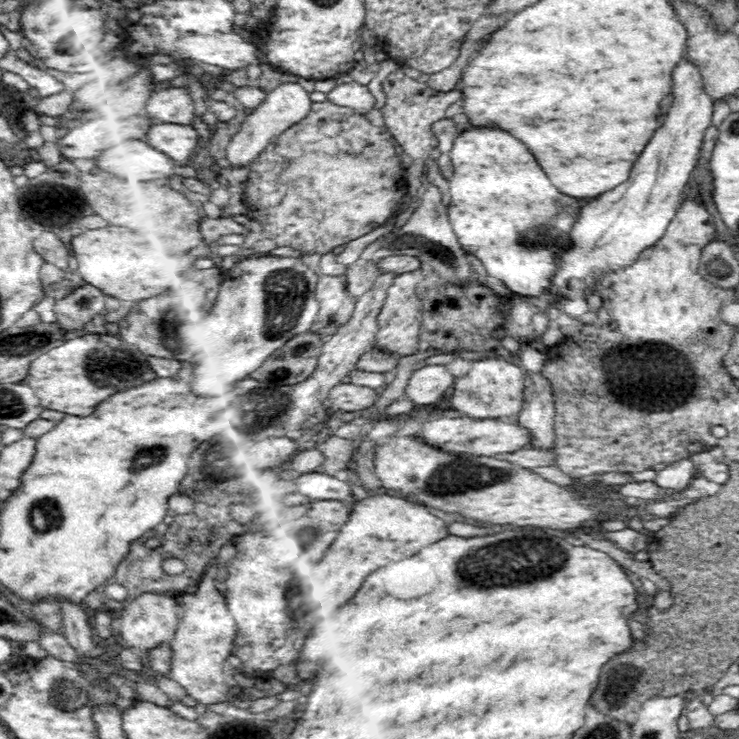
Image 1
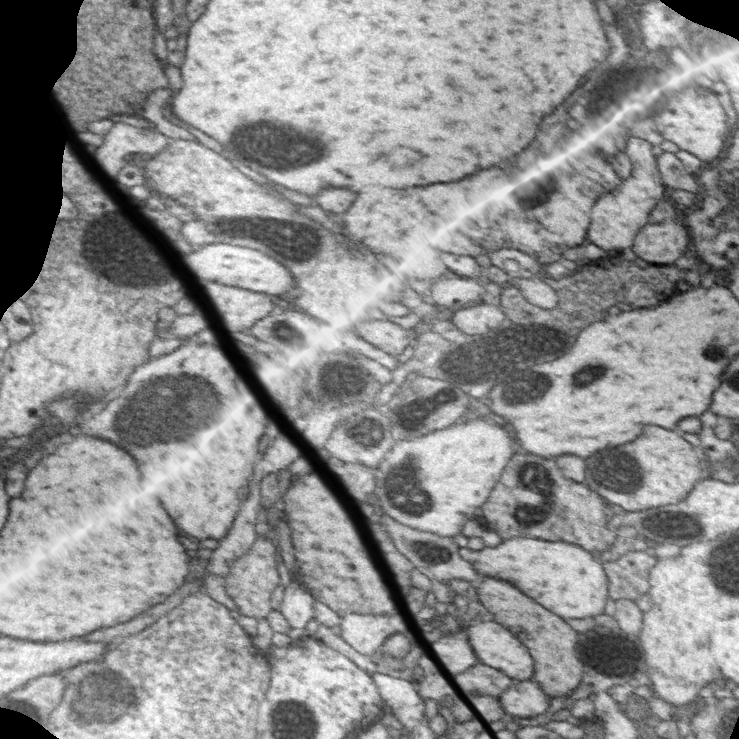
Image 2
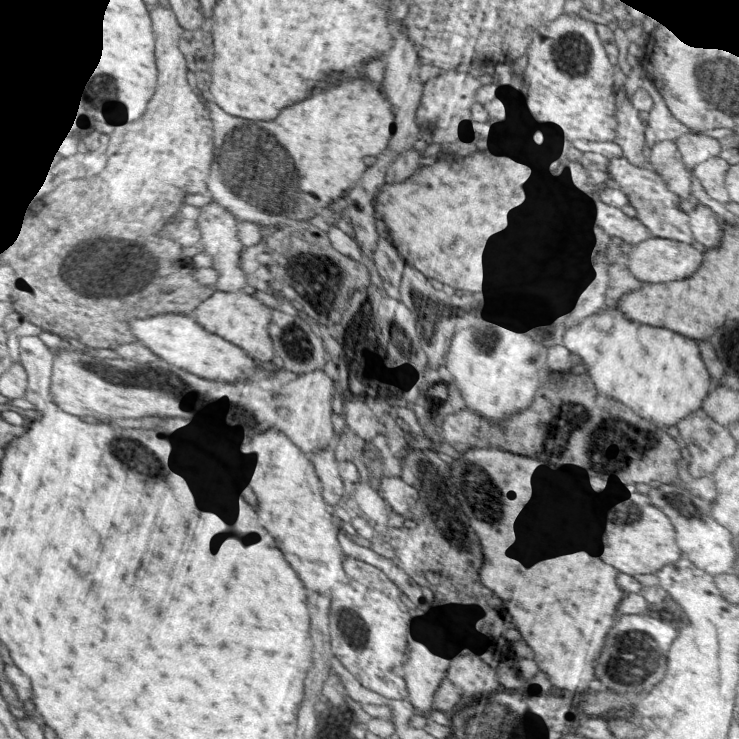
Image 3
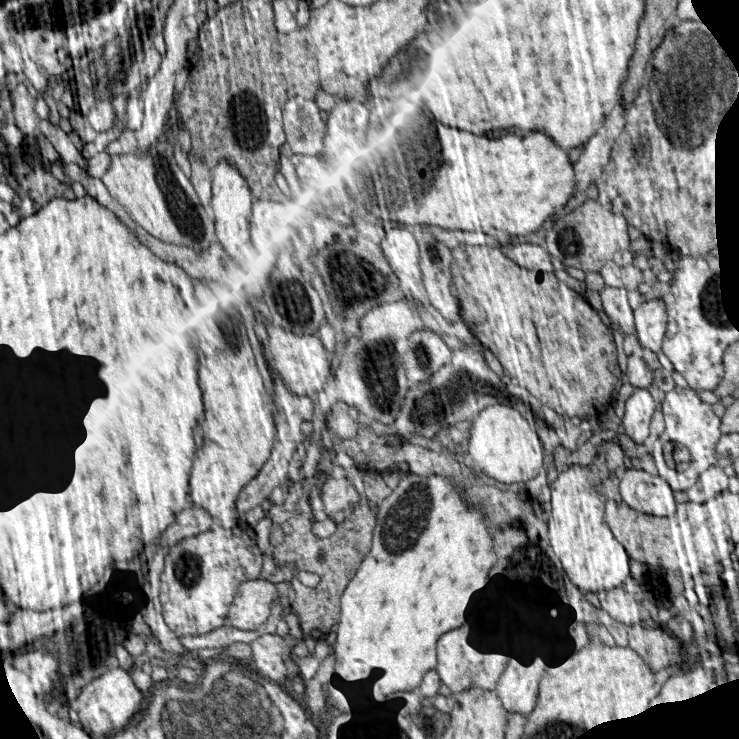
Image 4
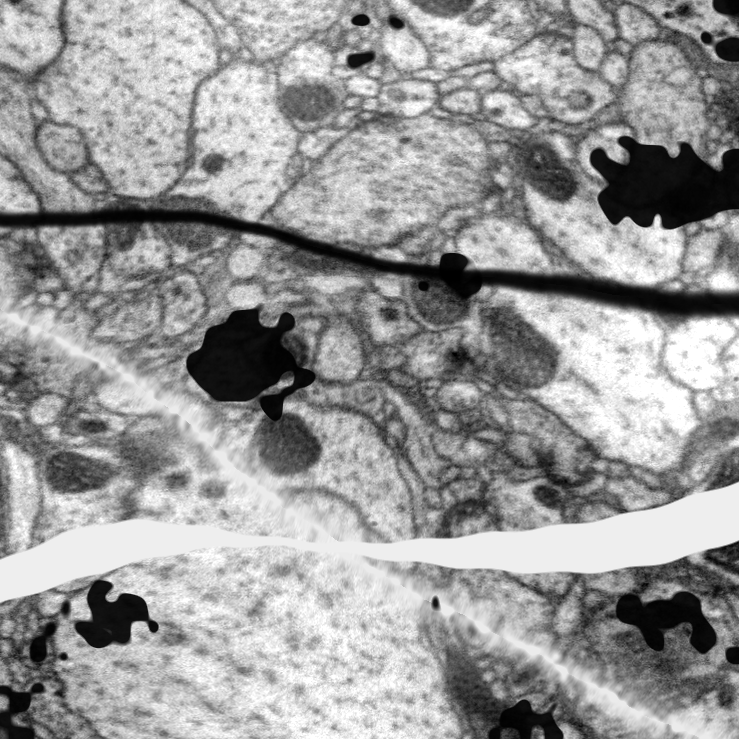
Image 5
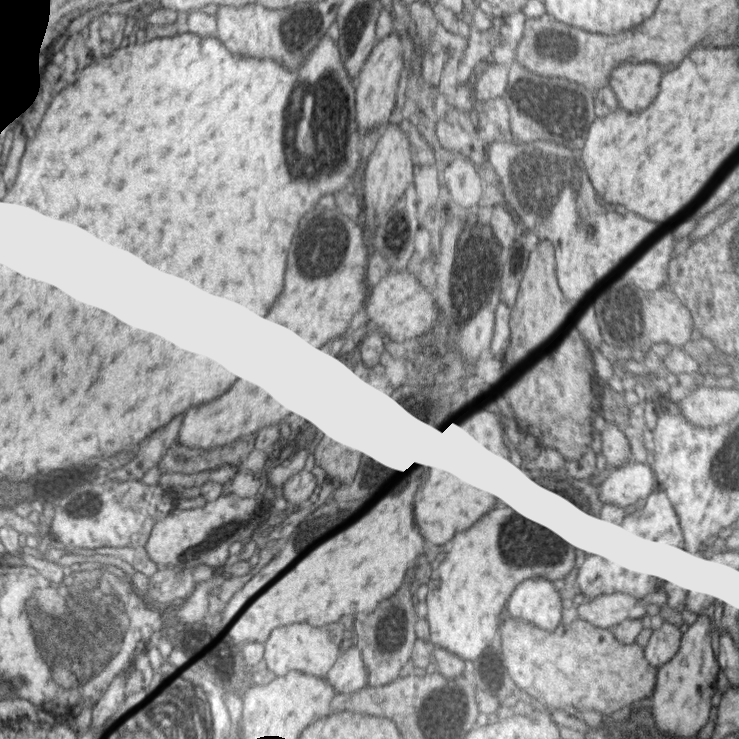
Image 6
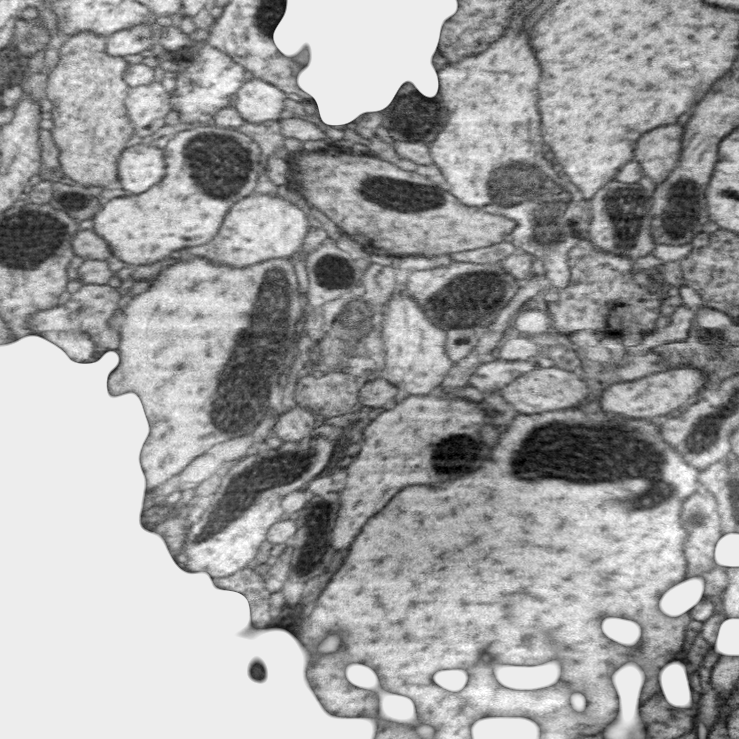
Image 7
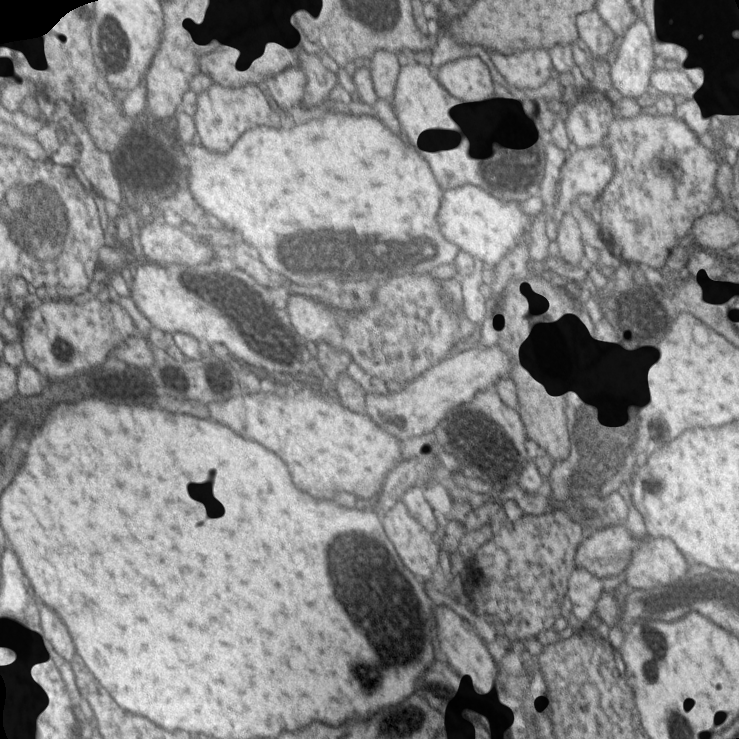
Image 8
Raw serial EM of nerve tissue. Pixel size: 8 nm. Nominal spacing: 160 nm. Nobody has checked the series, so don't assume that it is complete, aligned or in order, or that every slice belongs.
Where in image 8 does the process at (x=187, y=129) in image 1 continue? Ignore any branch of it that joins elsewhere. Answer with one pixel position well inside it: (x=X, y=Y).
(x=589, y=171)

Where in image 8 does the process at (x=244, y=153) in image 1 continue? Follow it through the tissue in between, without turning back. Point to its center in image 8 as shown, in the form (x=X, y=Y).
(x=719, y=231)

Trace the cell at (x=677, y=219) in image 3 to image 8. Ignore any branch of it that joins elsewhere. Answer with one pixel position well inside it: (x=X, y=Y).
(x=588, y=121)

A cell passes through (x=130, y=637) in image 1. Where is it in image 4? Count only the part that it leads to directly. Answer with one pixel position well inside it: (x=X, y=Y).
(x=270, y=652)

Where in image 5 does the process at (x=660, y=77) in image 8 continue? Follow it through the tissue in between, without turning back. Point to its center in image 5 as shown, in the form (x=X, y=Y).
(x=583, y=6)

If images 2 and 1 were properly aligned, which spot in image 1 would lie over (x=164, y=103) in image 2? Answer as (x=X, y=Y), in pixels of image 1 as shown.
(x=643, y=554)

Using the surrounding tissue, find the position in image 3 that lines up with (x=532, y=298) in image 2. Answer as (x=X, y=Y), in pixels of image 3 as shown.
(x=425, y=558)

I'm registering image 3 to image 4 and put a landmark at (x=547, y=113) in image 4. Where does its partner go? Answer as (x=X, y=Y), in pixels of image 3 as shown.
(x=325, y=38)

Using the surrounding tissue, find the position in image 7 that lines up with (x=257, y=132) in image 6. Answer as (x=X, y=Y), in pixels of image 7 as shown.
(x=578, y=532)

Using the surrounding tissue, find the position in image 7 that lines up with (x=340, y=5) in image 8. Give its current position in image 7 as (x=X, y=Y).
(x=24, y=264)

